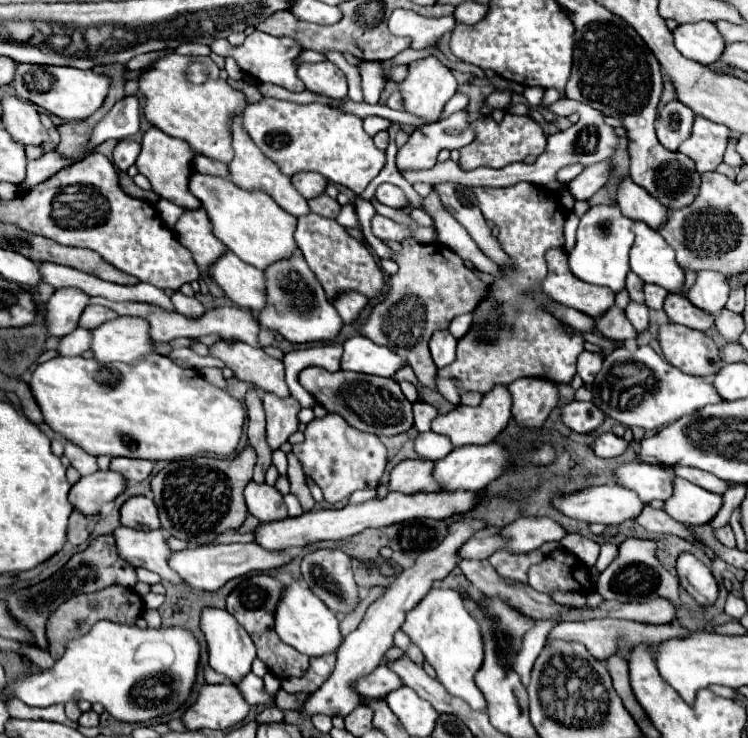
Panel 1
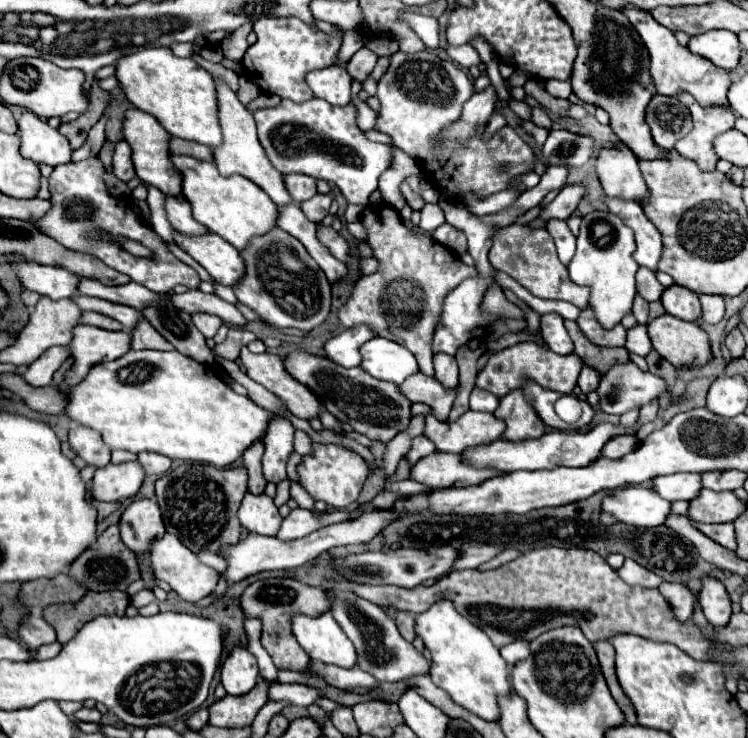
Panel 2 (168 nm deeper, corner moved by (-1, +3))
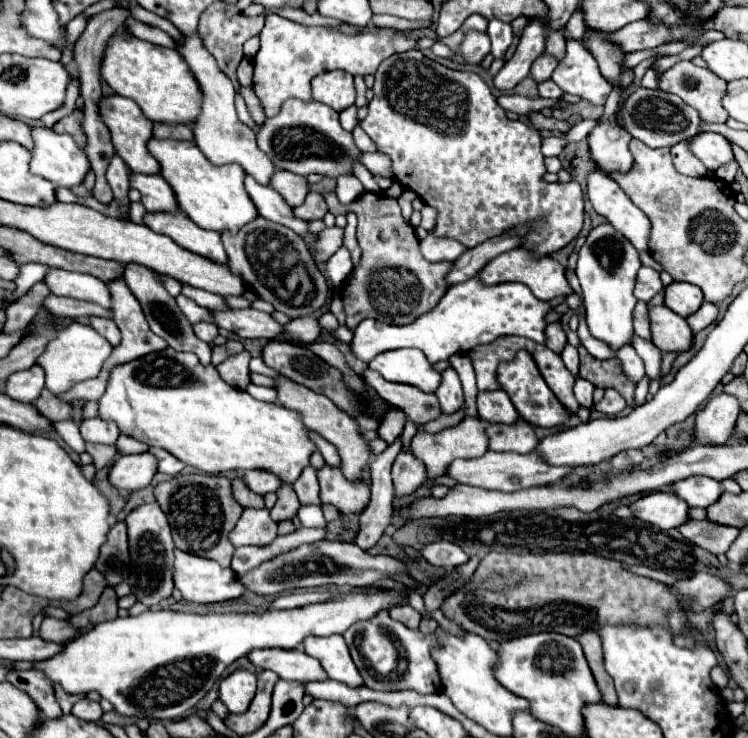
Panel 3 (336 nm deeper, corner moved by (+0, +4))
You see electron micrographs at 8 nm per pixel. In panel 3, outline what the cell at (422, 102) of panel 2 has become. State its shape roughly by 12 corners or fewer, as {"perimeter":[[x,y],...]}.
{"perimeter":[[421,51],[377,69],[359,125],[467,249],[579,235],[541,133]]}

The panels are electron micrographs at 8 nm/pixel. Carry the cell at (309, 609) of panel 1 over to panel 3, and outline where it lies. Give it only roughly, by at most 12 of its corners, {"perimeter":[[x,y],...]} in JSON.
{"perimeter":[[341,635],[309,637],[307,655],[319,659],[329,679],[361,687]]}

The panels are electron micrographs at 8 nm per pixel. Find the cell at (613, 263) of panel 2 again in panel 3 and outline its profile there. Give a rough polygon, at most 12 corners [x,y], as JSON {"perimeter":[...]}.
{"perimeter":[[603,223],[579,251],[587,327],[633,343],[637,249]]}

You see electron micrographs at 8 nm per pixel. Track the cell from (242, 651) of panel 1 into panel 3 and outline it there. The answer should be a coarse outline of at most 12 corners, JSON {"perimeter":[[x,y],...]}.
{"perimeter":[[237,669],[221,681],[219,699],[229,713],[249,709],[255,675]]}

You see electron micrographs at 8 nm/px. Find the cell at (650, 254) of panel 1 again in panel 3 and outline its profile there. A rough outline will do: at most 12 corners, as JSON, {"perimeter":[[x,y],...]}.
{"perimeter":[[603,171],[587,175],[593,209],[637,251],[649,219]]}

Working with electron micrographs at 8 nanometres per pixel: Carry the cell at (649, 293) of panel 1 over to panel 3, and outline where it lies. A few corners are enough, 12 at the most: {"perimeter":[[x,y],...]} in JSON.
{"perimeter":[[651,267],[637,273],[635,297],[649,303],[663,289],[659,273]]}

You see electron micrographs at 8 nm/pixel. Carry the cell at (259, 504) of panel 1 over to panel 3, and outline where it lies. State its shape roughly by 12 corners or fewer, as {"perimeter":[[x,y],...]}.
{"perimeter":[[245,509],[233,547],[265,547],[277,537],[267,509]]}

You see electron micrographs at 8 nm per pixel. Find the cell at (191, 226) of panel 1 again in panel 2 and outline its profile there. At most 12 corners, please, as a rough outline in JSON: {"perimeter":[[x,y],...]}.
{"perimeter":[[184,196],[166,198],[168,222],[184,236],[208,234]]}

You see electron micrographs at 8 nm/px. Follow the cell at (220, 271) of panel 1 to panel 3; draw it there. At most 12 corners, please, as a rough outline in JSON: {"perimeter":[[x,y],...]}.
{"perimeter":[[181,211],[145,213],[143,223],[217,263],[227,255],[217,231],[193,227]]}

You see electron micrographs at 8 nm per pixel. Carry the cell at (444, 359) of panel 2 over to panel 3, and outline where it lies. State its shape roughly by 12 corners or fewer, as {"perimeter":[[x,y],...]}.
{"perimeter":[[453,367],[443,371],[435,395],[441,413],[463,407],[461,381]]}

